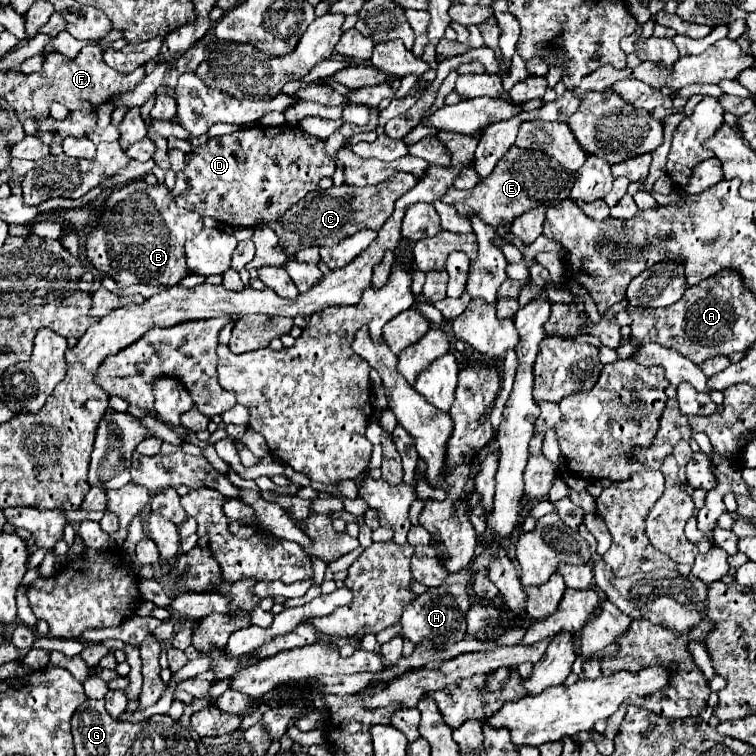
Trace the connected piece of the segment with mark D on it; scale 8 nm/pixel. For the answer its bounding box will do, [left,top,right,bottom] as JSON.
[171,126,335,226]

